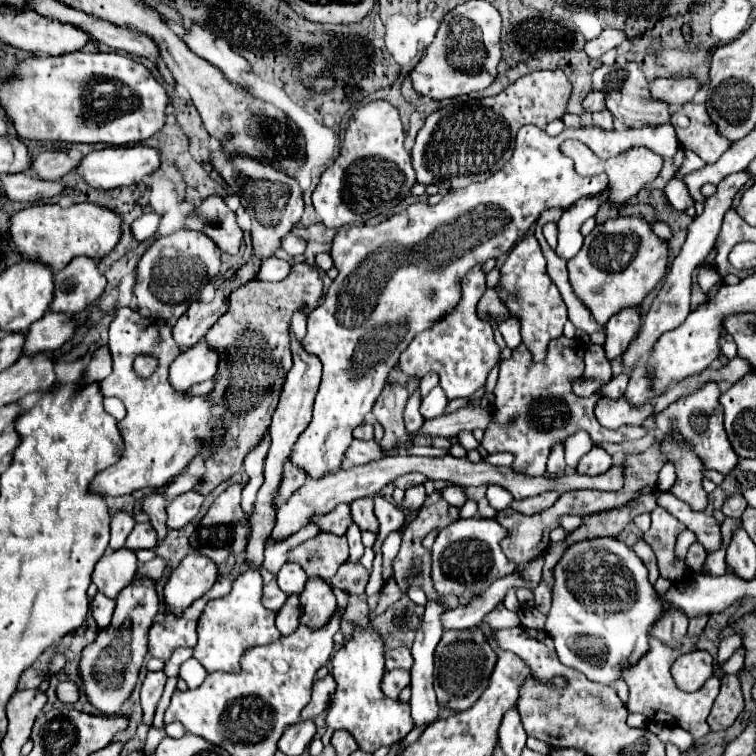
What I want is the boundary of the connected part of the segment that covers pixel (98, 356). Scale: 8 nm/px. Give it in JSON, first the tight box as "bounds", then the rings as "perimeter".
{"bounds":[80,347,112,387],"perimeter":[[[100,347],[94,353],[90,365],[86,367],[86,371],[84,371],[82,379],[80,379],[80,385],[86,387],[88,383],[98,383],[98,381],[106,379],[110,373],[112,373],[112,355],[110,355],[108,347]]]}

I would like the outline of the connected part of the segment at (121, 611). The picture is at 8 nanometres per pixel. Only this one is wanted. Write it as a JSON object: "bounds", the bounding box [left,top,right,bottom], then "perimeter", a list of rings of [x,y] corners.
{"bounds":[80,573,158,713],"perimeter":[[[136,573],[134,581],[120,591],[116,597],[116,609],[112,623],[98,631],[98,637],[92,645],[88,645],[82,653],[80,661],[80,675],[84,679],[86,695],[90,703],[102,713],[118,713],[122,703],[134,691],[138,681],[140,665],[146,657],[146,643],[148,643],[148,629],[152,627],[154,617],[158,615],[158,593],[156,581],[148,575]]]}

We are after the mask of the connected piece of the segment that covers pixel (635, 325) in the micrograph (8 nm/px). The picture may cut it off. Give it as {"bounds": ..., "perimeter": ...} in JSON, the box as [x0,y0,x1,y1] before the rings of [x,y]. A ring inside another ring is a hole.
{"bounds":[604,307,642,361],"perimeter":[[[626,307],[610,317],[610,323],[606,323],[606,345],[604,345],[606,357],[610,361],[614,357],[620,357],[622,351],[626,351],[626,347],[638,333],[640,325],[642,325],[640,307]]]}

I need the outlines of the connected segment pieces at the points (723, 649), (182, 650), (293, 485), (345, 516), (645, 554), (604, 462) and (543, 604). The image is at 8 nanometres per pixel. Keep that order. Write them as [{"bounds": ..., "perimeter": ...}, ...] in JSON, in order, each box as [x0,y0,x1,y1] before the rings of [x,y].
[{"bounds":[718,635,742,665],"perimeter":[[[730,635],[730,637],[724,637],[720,641],[720,649],[718,649],[718,665],[724,665],[738,649],[742,647],[742,641],[738,635]]]},{"bounds":[164,647,193,677],"perimeter":[[[180,647],[172,654],[171,658],[166,662],[164,673],[167,677],[176,677],[179,673],[179,668],[184,657],[193,657],[193,648],[189,647]]]},{"bounds":[274,461,306,509],"perimeter":[[[286,461],[284,471],[282,471],[282,481],[278,485],[278,495],[274,499],[274,509],[278,509],[282,503],[286,503],[286,499],[290,499],[290,495],[294,495],[304,483],[306,483],[306,475],[302,475],[302,471],[298,471],[298,467],[294,467],[290,461]]]},{"bounds":[312,505,352,535],"perimeter":[[[338,505],[334,507],[330,513],[326,515],[316,515],[312,519],[314,525],[320,527],[320,531],[326,531],[326,533],[332,533],[332,535],[346,535],[352,519],[350,519],[350,507],[348,505]]]},{"bounds":[632,539,658,583],"perimeter":[[[640,539],[632,551],[642,559],[642,563],[646,565],[646,569],[650,571],[650,581],[654,583],[658,579],[658,567],[656,567],[656,557],[654,557],[654,551],[648,547],[648,543],[644,539]]]},{"bounds":[576,447,614,475],"perimeter":[[[594,447],[586,457],[580,459],[576,471],[582,473],[582,475],[602,475],[602,473],[606,473],[612,465],[614,465],[614,463],[612,463],[612,457],[610,457],[606,451],[602,451],[600,447]]]},{"bounds":[534,582,552,615],"perimeter":[[[541,582],[534,590],[535,607],[547,615],[550,610],[550,599],[552,599],[552,591],[546,589],[546,584]]]}]

